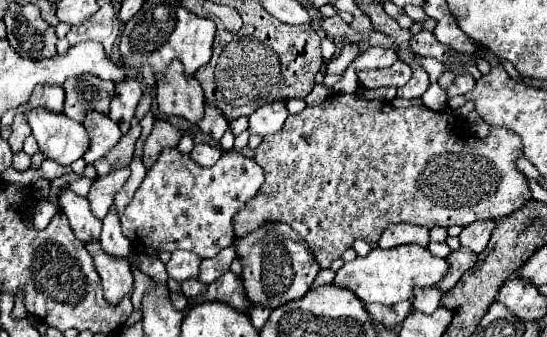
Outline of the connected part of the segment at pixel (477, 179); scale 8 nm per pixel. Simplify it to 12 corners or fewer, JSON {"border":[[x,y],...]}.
{"border":[[329,95],[255,149],[237,237],[321,269],[391,223],[503,219],[521,139]]}

